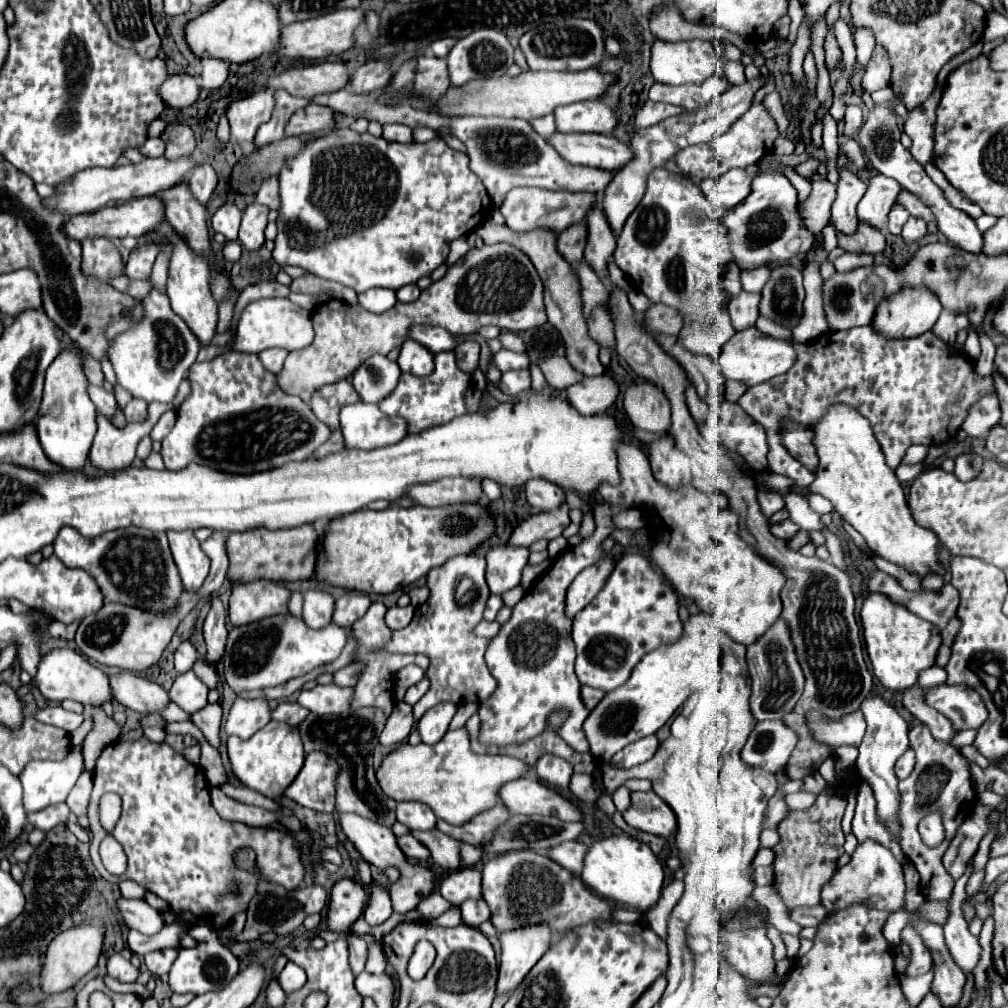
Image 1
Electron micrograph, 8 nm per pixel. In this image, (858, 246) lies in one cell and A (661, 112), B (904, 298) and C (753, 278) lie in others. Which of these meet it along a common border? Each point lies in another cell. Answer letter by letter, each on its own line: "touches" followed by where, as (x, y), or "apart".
A: apart
B: apart
C: apart

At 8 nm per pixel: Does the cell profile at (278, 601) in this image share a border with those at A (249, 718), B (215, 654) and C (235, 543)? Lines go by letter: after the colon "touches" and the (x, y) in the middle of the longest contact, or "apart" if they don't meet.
A: apart
B: touches (227, 613)
C: touches (260, 579)

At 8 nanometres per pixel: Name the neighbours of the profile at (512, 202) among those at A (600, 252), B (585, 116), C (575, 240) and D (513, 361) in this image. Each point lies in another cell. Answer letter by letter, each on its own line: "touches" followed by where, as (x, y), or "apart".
A: touches (589, 212)
B: apart
C: touches (570, 225)
D: apart

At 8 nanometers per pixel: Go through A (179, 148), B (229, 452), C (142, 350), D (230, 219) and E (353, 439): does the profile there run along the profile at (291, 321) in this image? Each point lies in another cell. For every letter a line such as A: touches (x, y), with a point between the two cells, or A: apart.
A: apart
B: touches (250, 353)
C: apart
D: apart
E: apart

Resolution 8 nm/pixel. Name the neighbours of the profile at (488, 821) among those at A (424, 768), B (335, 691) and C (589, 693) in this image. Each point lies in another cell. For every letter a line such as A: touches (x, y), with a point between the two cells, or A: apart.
A: touches (470, 819)
B: apart
C: apart

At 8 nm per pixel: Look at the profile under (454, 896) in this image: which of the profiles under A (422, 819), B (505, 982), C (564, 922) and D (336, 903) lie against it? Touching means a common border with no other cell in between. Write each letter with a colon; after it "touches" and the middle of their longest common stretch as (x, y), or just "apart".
A: apart
B: apart
C: touches (481, 882)
D: apart

